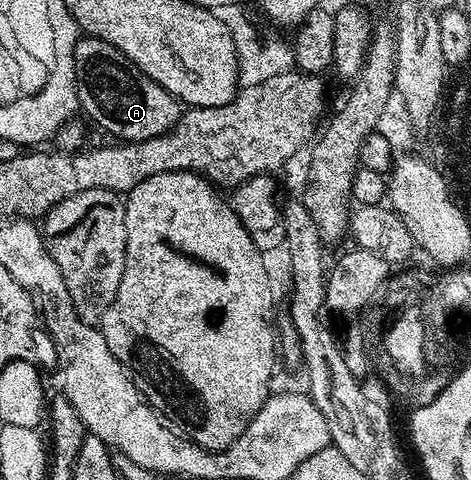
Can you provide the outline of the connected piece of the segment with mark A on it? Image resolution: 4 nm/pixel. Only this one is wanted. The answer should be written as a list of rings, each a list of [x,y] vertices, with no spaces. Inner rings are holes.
[[[82,36],[75,46],[75,72],[76,84],[78,85],[79,107],[99,126],[110,134],[115,134],[115,139],[127,142],[139,142],[160,136],[172,129],[182,116],[183,107],[178,99],[172,97],[156,80],[152,80],[140,68],[136,68],[118,50],[112,48],[99,38]]]

